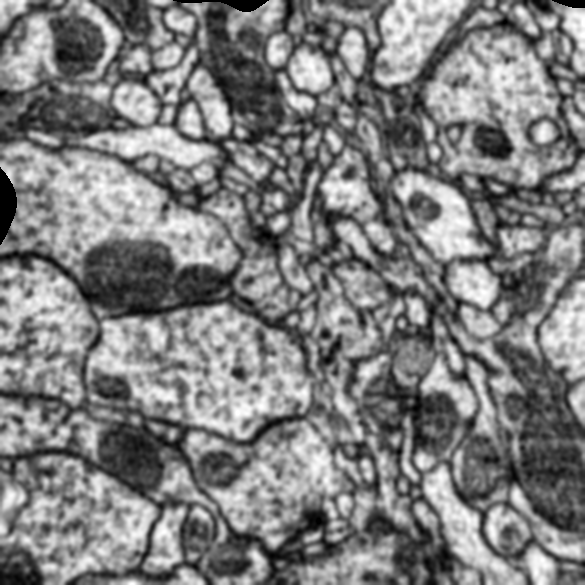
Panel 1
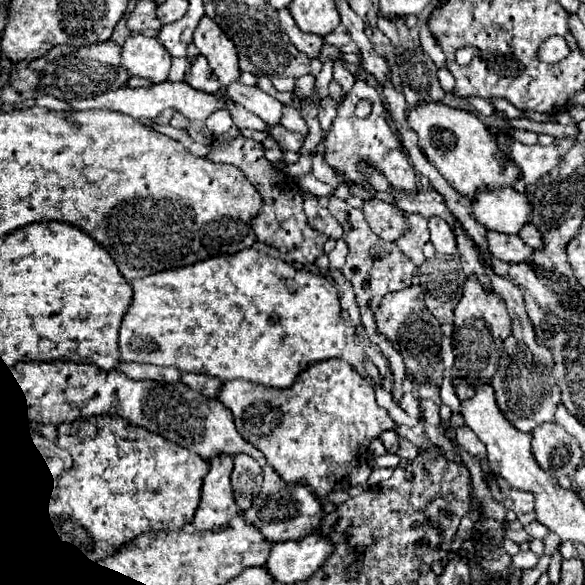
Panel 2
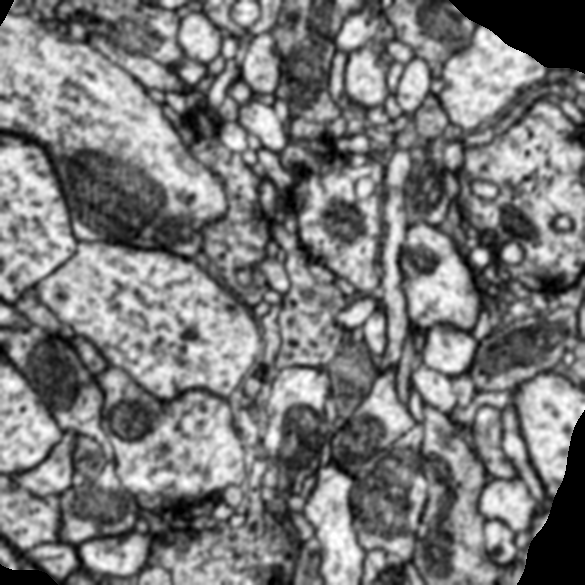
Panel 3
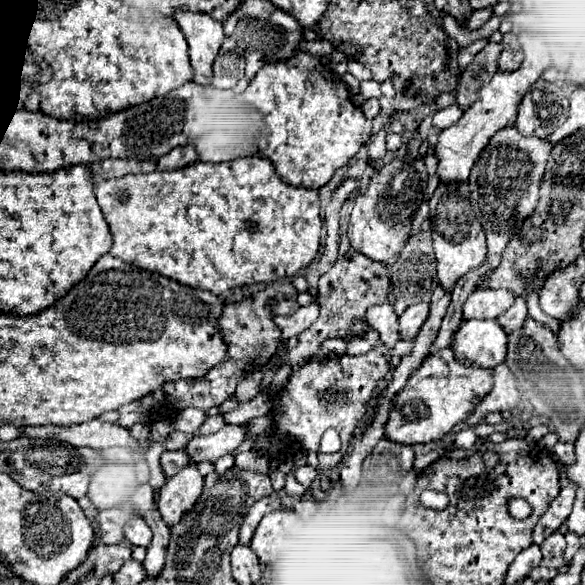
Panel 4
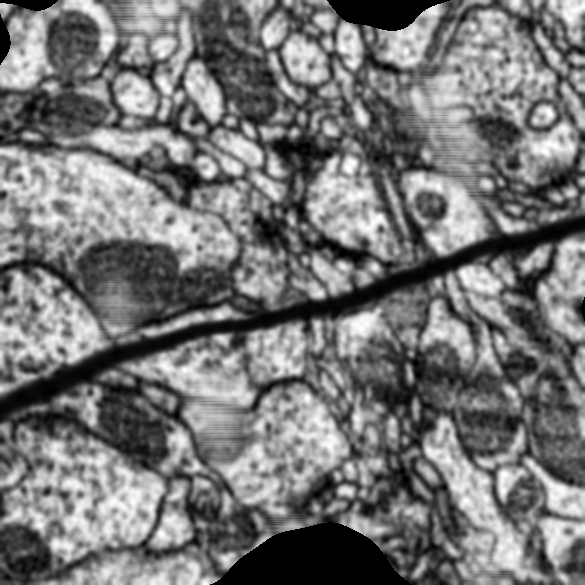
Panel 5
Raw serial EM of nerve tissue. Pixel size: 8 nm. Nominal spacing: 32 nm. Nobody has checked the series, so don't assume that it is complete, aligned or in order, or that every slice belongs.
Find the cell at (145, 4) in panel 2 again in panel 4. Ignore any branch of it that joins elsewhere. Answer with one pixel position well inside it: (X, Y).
(111, 521)

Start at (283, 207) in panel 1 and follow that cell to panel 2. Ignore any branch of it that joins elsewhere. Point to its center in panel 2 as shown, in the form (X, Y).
(288, 140)

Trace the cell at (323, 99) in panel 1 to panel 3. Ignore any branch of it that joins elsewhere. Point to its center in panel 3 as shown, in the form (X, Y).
(377, 117)

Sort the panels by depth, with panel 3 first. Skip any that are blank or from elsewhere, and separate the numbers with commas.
3, 4, 5, 2, 1

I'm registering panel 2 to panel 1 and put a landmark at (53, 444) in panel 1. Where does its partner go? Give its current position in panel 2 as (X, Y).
(94, 408)

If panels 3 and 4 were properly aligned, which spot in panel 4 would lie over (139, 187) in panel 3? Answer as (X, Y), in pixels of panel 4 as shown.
(136, 330)

